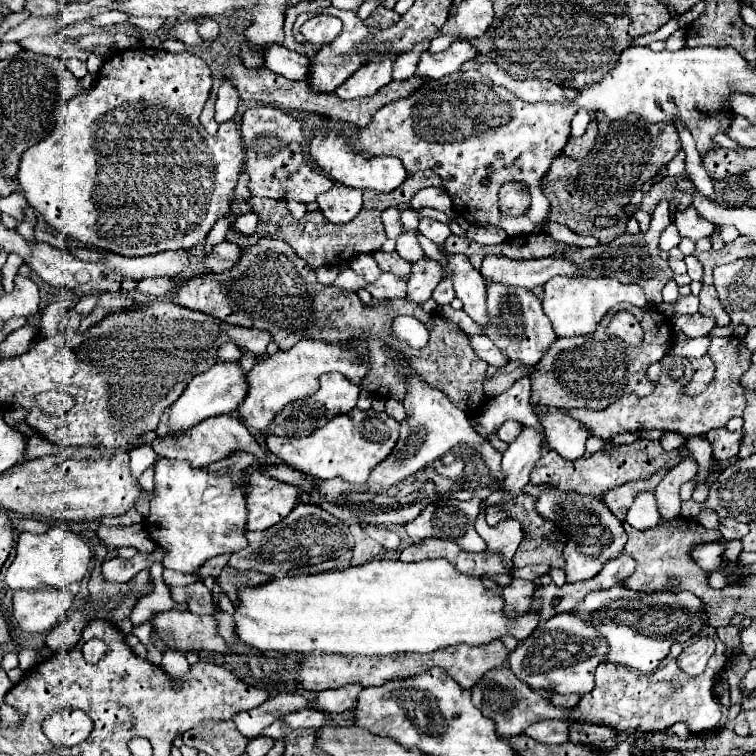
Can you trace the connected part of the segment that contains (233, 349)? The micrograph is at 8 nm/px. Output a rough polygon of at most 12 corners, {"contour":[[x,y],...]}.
{"contour":[[226,342],[218,348],[218,360],[240,360],[236,344]]}

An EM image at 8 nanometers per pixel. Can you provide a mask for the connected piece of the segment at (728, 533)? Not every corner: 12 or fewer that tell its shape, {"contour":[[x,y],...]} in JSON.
{"contour":[[722,518],[724,540],[740,540],[748,534],[748,524]]}

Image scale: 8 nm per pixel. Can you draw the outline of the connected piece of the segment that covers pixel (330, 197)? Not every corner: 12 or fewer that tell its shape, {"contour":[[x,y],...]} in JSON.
{"contour":[[334,184],[316,198],[334,224],[356,218],[362,190]]}

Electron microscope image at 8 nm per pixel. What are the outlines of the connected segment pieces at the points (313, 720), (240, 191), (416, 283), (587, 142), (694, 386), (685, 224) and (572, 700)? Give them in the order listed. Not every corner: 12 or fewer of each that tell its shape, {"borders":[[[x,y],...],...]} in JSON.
{"borders":[[[312,708],[290,712],[284,720],[292,728],[320,728],[324,712]],[[241,173],[234,190],[234,198],[253,197],[247,184],[248,176]],[[424,256],[412,264],[408,300],[422,304],[442,280],[442,264]],[[590,122],[586,134],[570,138],[562,154],[582,158],[592,148],[598,128]],[[708,356],[692,360],[694,376],[688,394],[700,394],[714,378],[714,364]],[[696,208],[676,212],[680,236],[690,240],[706,238],[714,232]],[[552,692],[548,700],[558,708],[574,708],[578,704],[578,694]]]}

